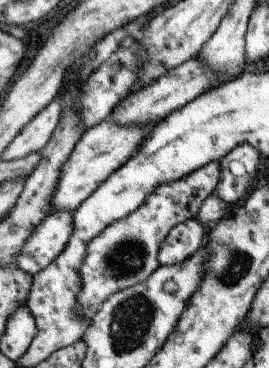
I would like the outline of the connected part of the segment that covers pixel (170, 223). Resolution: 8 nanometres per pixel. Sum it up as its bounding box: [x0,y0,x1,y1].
[76,162,219,320]

